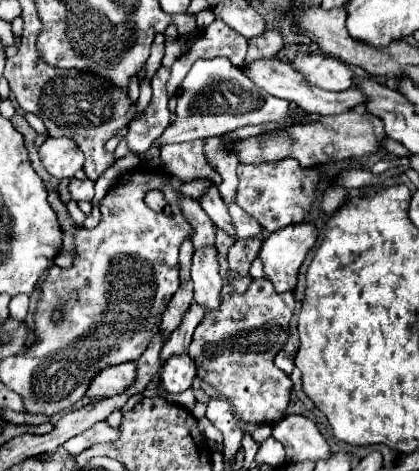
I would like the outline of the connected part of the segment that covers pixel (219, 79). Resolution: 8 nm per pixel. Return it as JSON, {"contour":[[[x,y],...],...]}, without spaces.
{"contour":[[[212,58],[198,60],[184,82],[178,88],[178,106],[176,106],[176,122],[170,124],[160,138],[152,142],[152,146],[160,148],[174,142],[188,142],[196,138],[222,136],[236,128],[248,124],[286,124],[286,122],[310,122],[310,112],[302,108],[292,108],[290,102],[282,98],[274,98],[260,90],[250,78],[242,74],[240,68],[230,64],[228,58]]]}

